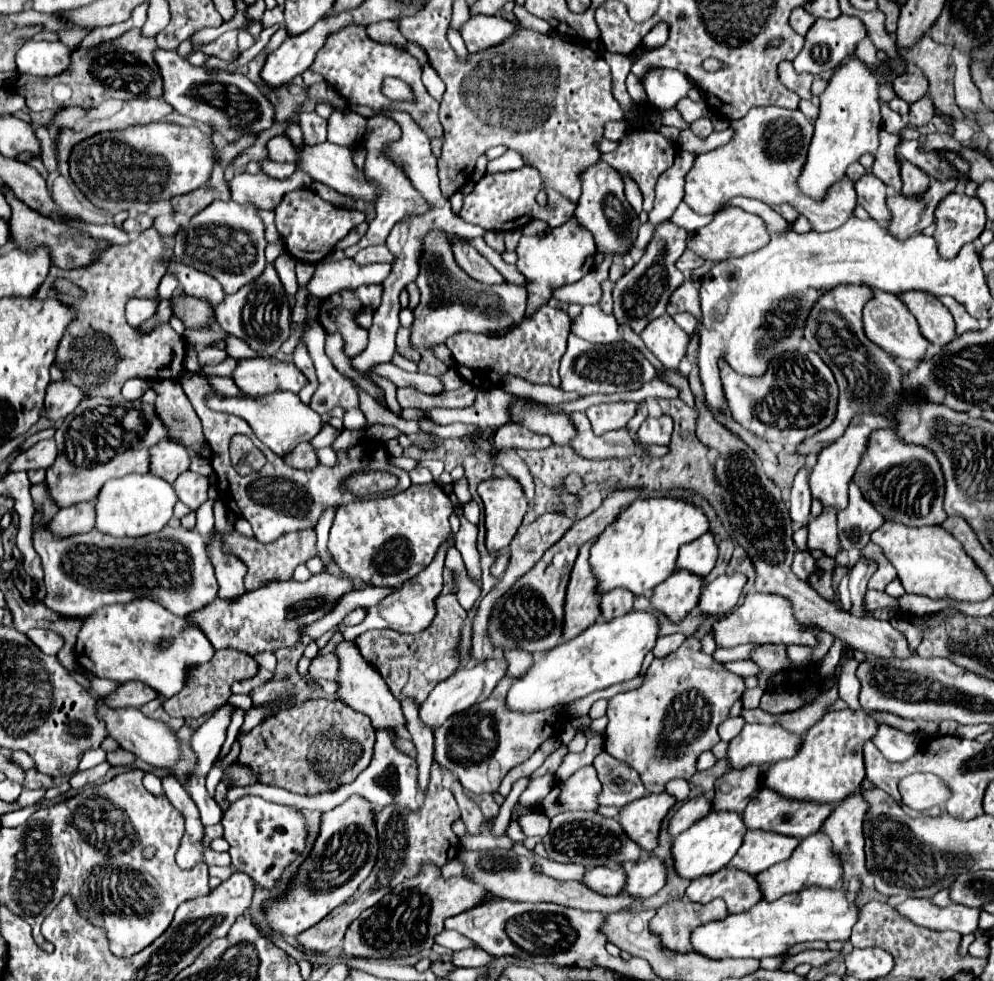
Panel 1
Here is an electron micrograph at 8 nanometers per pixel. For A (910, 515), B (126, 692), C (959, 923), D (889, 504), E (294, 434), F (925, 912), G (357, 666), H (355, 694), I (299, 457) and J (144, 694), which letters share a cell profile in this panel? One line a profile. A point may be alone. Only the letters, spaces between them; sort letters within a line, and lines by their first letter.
A D
B J
C F
E
G H
I

